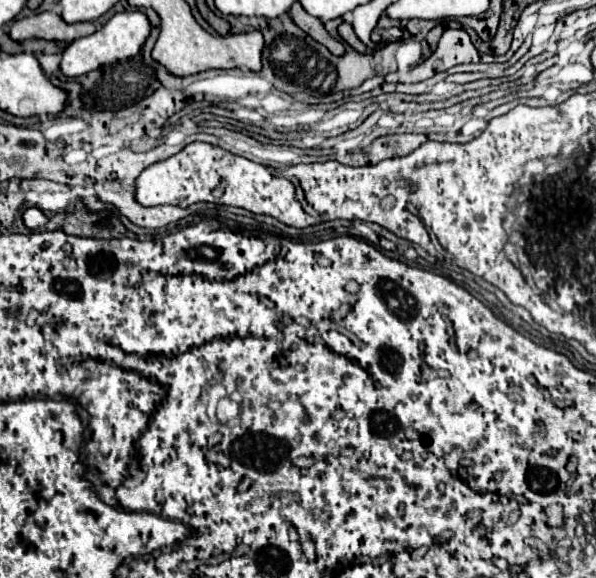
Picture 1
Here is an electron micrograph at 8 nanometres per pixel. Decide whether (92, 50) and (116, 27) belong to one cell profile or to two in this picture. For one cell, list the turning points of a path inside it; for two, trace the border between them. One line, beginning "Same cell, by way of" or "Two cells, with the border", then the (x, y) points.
Same cell, by way of (110, 41)

